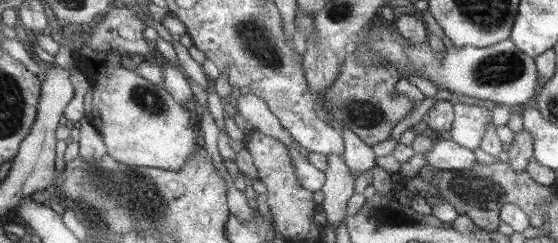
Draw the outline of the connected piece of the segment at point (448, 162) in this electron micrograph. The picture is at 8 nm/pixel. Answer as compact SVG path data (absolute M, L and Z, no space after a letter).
M446 136L440 141L435 141L431 150L423 156L427 165L451 171L471 169L471 166L477 163L472 150L459 146Z

